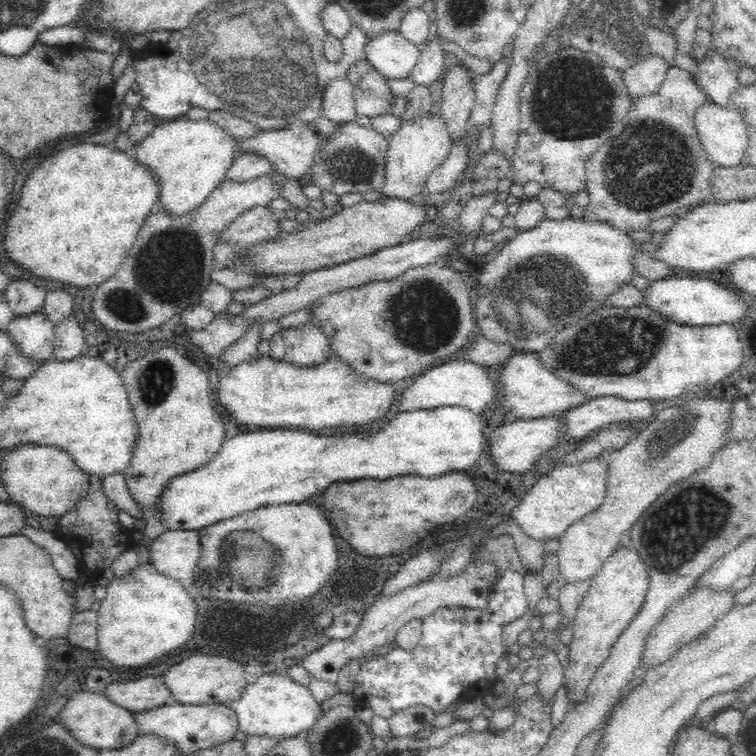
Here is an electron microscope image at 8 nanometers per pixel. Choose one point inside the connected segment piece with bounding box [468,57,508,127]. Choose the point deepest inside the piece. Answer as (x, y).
(484, 88)

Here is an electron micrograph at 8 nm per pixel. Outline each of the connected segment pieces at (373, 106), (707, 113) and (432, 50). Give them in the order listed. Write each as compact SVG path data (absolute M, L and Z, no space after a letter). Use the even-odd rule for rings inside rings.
M371 68L371 72L353 85L355 116L370 118L386 113L387 100L392 92L384 77Z
M708 100L693 110L692 118L698 140L713 166L731 167L741 162L742 153L748 144L747 128L742 115L733 106L723 107Z
M437 37L429 45L421 48L421 52L414 63L414 66L406 73L406 80L418 86L428 86L433 80L436 80L440 72L441 58L444 50L438 43Z

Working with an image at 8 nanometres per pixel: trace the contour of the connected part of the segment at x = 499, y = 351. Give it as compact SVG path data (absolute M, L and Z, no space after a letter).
M474 332L468 344L451 358L464 363L472 363L482 368L492 365L502 366L512 356L513 348L506 344L496 344L479 332Z

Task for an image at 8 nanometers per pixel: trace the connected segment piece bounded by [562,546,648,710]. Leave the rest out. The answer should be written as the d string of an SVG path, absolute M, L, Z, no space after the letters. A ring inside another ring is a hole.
M620 546L594 575L592 585L570 620L572 640L568 644L568 658L562 669L568 710L574 709L586 699L586 688L594 669L604 660L610 645L638 612L648 588L644 564L632 548Z

